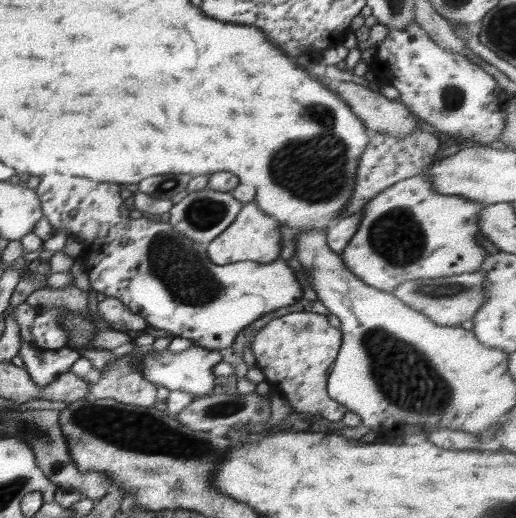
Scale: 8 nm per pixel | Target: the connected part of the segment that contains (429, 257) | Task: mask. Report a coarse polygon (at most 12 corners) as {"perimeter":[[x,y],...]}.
{"perimeter":[[423,173],[363,206],[340,255],[365,284],[479,270],[485,206]]}

